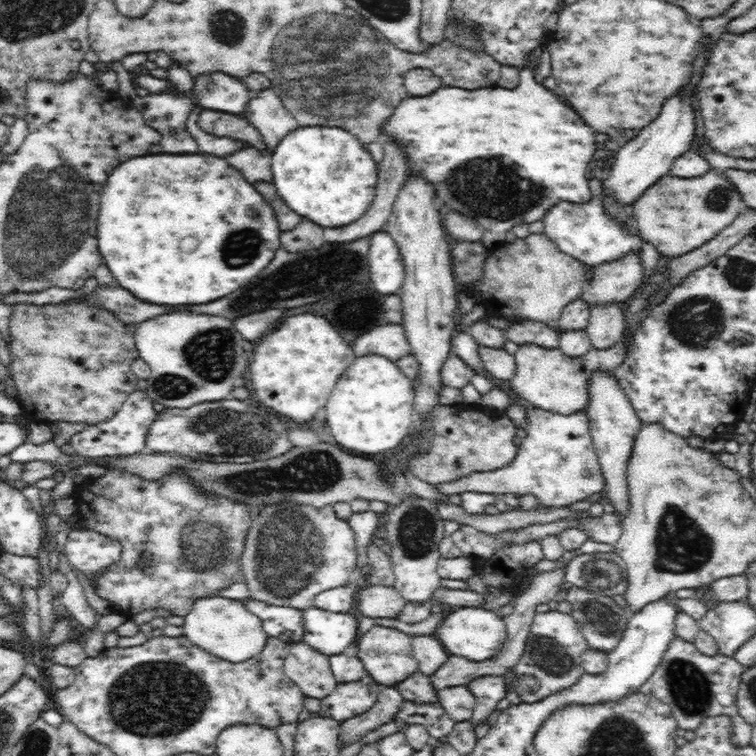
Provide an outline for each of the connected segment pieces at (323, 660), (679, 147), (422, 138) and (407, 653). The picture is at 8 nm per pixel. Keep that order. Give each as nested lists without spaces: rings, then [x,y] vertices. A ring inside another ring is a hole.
[[[300,641],[291,643],[283,668],[286,676],[300,688],[305,697],[323,699],[338,684],[330,668],[329,658]]]
[[[694,90],[684,92],[682,96],[670,96],[664,100],[662,110],[652,122],[646,124],[634,139],[619,148],[615,148],[616,161],[611,166],[609,177],[606,177],[601,186],[604,190],[613,191],[614,198],[626,204],[635,203],[652,184],[659,178],[669,174],[674,161],[686,151],[692,150],[692,138],[695,138],[694,110],[692,106]]]
[[[530,72],[530,76],[522,77],[518,81],[518,88],[508,90],[508,88],[484,88],[484,90],[466,90],[455,86],[442,86],[435,90],[432,94],[423,97],[406,97],[406,100],[395,106],[394,116],[386,120],[383,126],[384,132],[390,138],[396,138],[396,142],[400,142],[408,154],[410,160],[410,172],[412,174],[422,174],[426,176],[434,186],[436,186],[436,194],[438,198],[446,204],[448,210],[458,211],[472,219],[484,227],[484,234],[481,238],[486,250],[493,249],[498,244],[504,243],[506,240],[506,232],[514,228],[516,224],[536,222],[542,220],[546,216],[546,212],[550,210],[555,203],[558,202],[580,202],[585,203],[590,200],[590,188],[588,187],[588,179],[586,172],[588,166],[594,161],[594,152],[596,152],[596,134],[594,130],[590,130],[590,126],[586,126],[586,122],[582,118],[578,118],[578,114],[564,104],[552,90],[540,86],[536,82],[535,74]]]
[[[374,626],[357,638],[357,644],[360,646],[358,658],[364,662],[367,674],[379,685],[398,685],[419,670],[412,652],[411,635],[405,632],[394,628],[384,628],[384,626]]]

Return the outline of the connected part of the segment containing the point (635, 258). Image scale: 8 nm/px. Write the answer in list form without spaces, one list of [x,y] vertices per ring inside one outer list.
[[[630,252],[616,262],[593,266],[594,276],[579,296],[590,307],[599,303],[625,302],[642,282],[641,252]]]

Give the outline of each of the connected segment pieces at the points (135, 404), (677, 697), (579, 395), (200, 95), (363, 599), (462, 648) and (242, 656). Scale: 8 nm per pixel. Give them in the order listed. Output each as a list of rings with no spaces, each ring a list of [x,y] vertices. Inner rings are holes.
[[[136,389],[120,406],[118,412],[106,422],[98,422],[87,425],[84,430],[78,431],[70,440],[78,455],[96,458],[107,456],[130,456],[145,452],[146,434],[150,424],[156,420],[157,412],[154,410],[152,400],[148,397],[146,390]]]
[[[676,635],[670,641],[661,664],[657,666],[652,676],[640,686],[639,691],[668,704],[678,726],[686,731],[696,730],[705,718],[729,716],[733,722],[733,737],[736,740],[736,734],[738,736],[739,731],[742,731],[742,727],[746,724],[739,715],[737,707],[740,674],[744,669],[744,666],[738,664],[734,657],[702,654],[693,643],[680,639]]]
[[[622,338],[609,349],[592,349],[581,357],[566,356],[559,348],[548,349],[534,344],[522,344],[514,354],[514,376],[510,378],[510,386],[516,398],[529,406],[536,406],[548,412],[568,416],[580,410],[586,411],[587,383],[594,370],[613,372],[627,357],[626,345]]]
[[[220,72],[194,77],[194,98],[202,108],[240,114],[256,92],[248,90],[242,78]]]
[[[359,585],[356,591],[355,605],[368,618],[398,618],[402,614],[405,598],[393,586]]]
[[[458,607],[458,610],[446,615],[441,626],[435,630],[434,636],[450,655],[463,656],[482,664],[502,650],[507,639],[507,627],[503,619],[496,616],[493,611],[478,607]]]
[[[212,595],[203,599],[195,600],[192,603],[191,610],[186,614],[186,617],[179,621],[183,628],[183,635],[185,638],[194,643],[198,648],[206,650],[214,656],[220,656],[224,660],[233,663],[244,662],[259,652],[262,652],[269,636],[264,632],[263,623],[258,616],[255,616],[241,600],[234,600],[230,598]]]

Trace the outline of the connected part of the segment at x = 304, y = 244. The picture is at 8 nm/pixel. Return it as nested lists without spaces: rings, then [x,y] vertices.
[[[301,220],[292,230],[281,231],[280,246],[290,253],[299,253],[324,244],[324,229],[318,230],[318,225]]]

